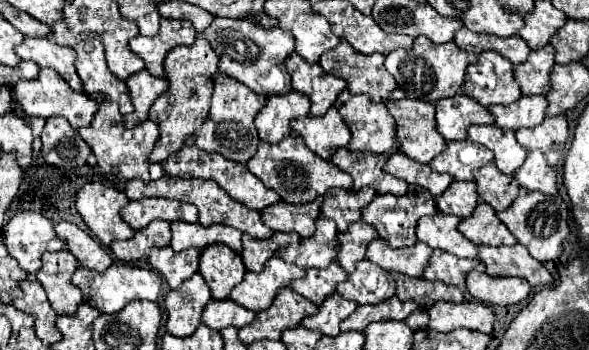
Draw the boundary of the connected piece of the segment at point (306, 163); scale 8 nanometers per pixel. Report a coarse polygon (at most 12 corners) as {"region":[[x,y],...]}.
{"region":[[297,135],[259,143],[247,167],[287,203],[307,203],[351,177]]}

